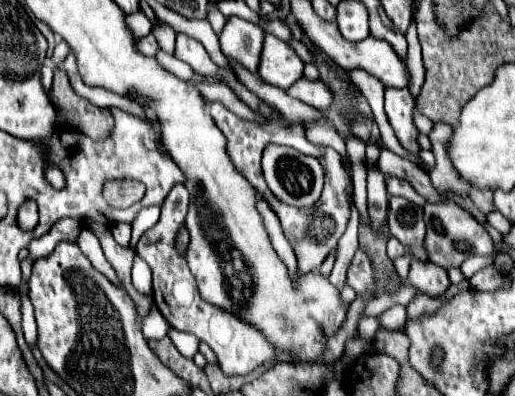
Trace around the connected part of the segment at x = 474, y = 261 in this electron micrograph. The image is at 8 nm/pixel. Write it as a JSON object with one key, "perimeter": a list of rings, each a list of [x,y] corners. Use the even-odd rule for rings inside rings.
{"perimeter":[[[469,257],[461,263],[461,271],[465,275],[465,279],[471,279],[479,269],[493,265],[493,257]]]}

